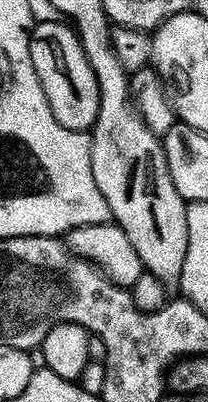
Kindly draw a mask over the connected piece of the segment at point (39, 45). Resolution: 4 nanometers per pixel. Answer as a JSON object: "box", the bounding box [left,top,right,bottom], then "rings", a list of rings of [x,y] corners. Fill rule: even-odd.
{"box":[29,21,101,131],"rings":[[[65,21],[38,22],[30,34],[29,48],[33,68],[41,82],[45,100],[51,105],[51,113],[55,113],[55,121],[59,121],[59,125],[67,129],[89,131],[99,113],[101,90],[97,84],[97,77],[85,56],[81,40],[77,38],[76,30]]]}

